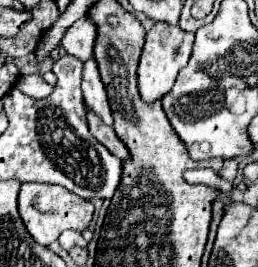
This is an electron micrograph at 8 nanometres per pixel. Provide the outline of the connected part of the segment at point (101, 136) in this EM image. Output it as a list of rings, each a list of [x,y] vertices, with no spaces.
[[[91,111],[87,113],[87,123],[89,123],[91,135],[93,135],[99,143],[103,143],[111,153],[115,153],[121,161],[129,161],[129,159],[131,159],[131,155],[127,153],[125,143],[115,135],[113,127],[107,127],[107,125],[105,125],[103,121],[99,121],[99,117],[93,115]]]

